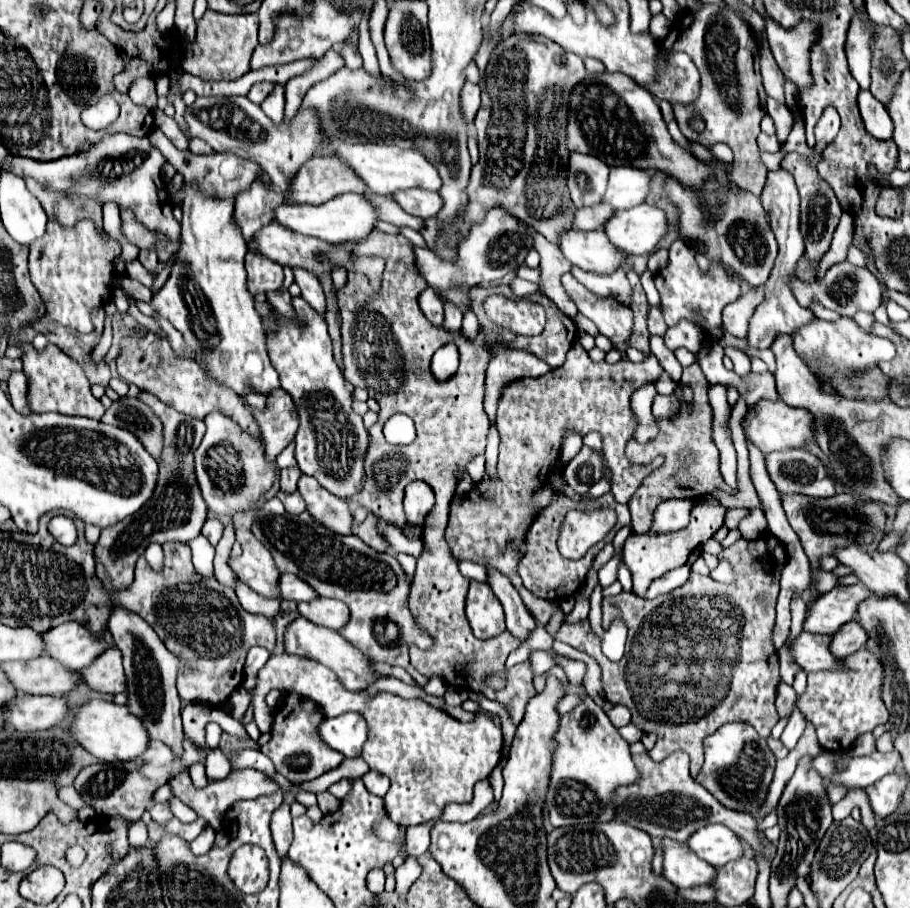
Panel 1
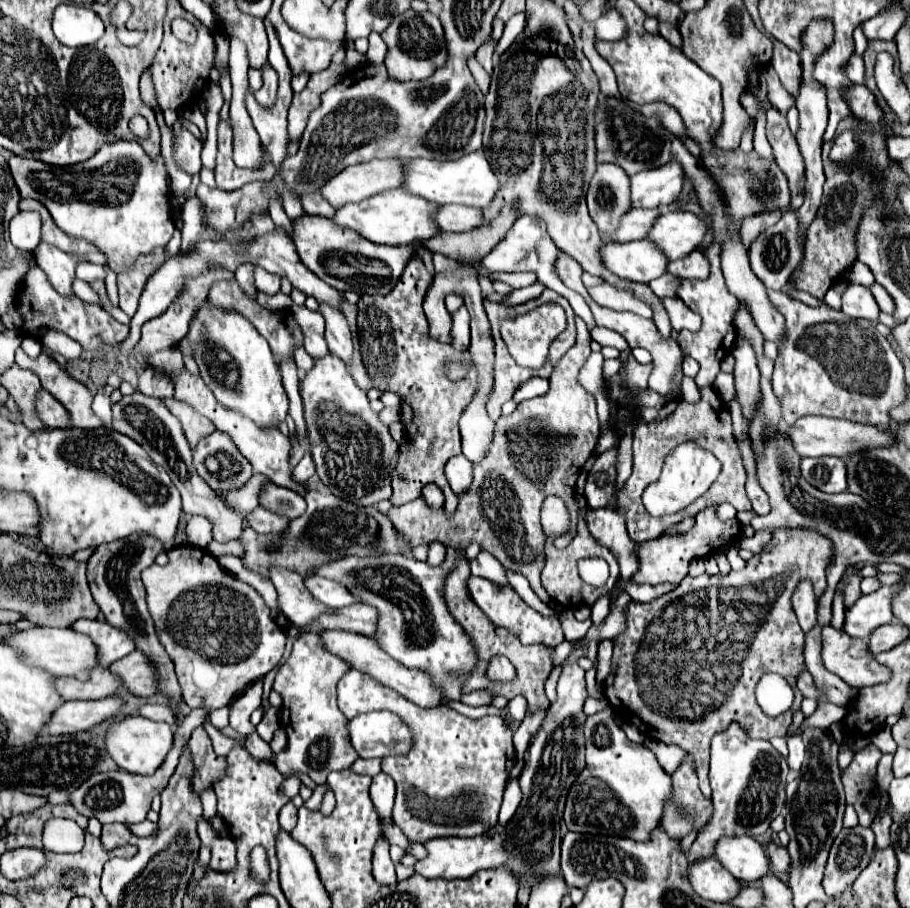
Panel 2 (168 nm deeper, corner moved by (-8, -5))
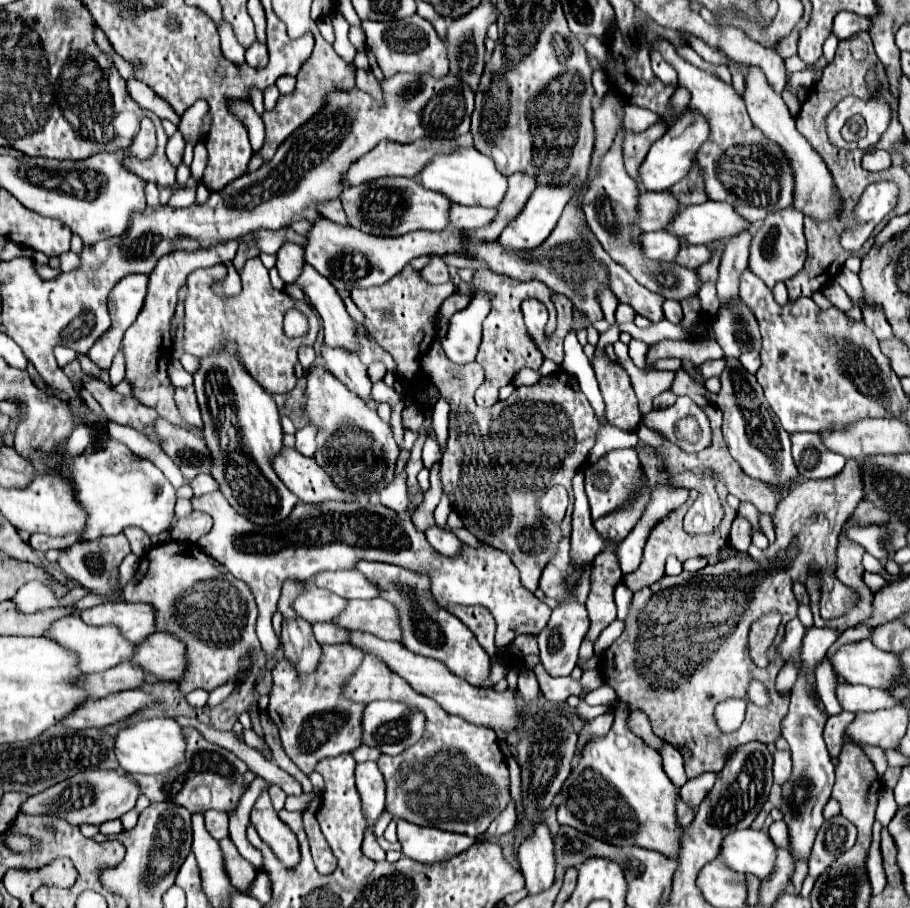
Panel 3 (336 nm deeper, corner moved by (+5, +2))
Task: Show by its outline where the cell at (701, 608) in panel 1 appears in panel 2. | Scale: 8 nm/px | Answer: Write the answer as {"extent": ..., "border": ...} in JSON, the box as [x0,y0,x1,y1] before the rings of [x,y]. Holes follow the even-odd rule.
{"extent":[605,528,829,798],"border":[[[777,528],[772,532],[772,534],[778,535],[780,534],[780,540],[778,540],[778,536],[775,537],[776,544],[770,550],[764,550],[761,554],[754,555],[746,562],[746,566],[744,569],[740,571],[731,571],[729,574],[725,576],[707,576],[707,574],[703,574],[703,576],[697,576],[697,578],[691,578],[691,576],[687,576],[687,578],[683,578],[681,580],[681,584],[673,590],[673,592],[669,592],[669,594],[665,594],[665,596],[661,596],[661,598],[657,598],[655,602],[651,602],[651,604],[639,604],[639,602],[629,602],[629,606],[627,606],[627,626],[625,626],[625,632],[623,634],[619,634],[617,638],[613,638],[613,662],[611,662],[611,672],[609,672],[609,676],[607,676],[607,680],[605,680],[605,684],[609,686],[609,688],[605,688],[605,698],[609,700],[609,704],[611,704],[611,708],[615,710],[615,714],[619,714],[619,718],[621,720],[625,720],[625,722],[629,722],[629,724],[635,724],[637,728],[639,728],[639,732],[645,736],[645,738],[651,738],[651,740],[659,740],[659,742],[665,742],[665,744],[675,744],[675,746],[679,746],[679,748],[683,748],[685,752],[691,752],[693,756],[695,756],[695,768],[697,768],[697,776],[699,776],[699,786],[701,786],[701,792],[709,798],[711,796],[711,788],[709,788],[709,744],[711,744],[711,738],[717,734],[717,732],[723,732],[731,722],[737,722],[741,728],[745,728],[745,732],[749,734],[749,736],[753,736],[753,738],[763,738],[763,740],[771,740],[773,736],[785,736],[787,734],[787,730],[789,730],[789,726],[791,726],[791,714],[795,712],[795,710],[799,710],[799,706],[801,706],[801,692],[797,690],[797,686],[795,686],[795,680],[797,680],[797,676],[799,676],[799,668],[803,666],[805,668],[805,660],[803,660],[803,630],[799,628],[799,624],[797,624],[797,618],[795,618],[795,614],[793,614],[793,608],[791,608],[791,594],[793,594],[793,590],[795,590],[795,586],[797,586],[797,582],[801,580],[801,578],[813,578],[813,586],[815,586],[815,590],[817,590],[817,598],[825,592],[825,586],[827,586],[827,580],[825,580],[825,566],[829,564],[829,542],[825,542],[825,538],[821,538],[821,534],[813,534],[813,530],[781,530],[781,528]],[[731,582],[747,582],[747,586],[745,588],[737,588],[735,592],[731,592]],[[733,630],[743,630],[743,632],[739,632],[739,634],[743,634],[743,636],[731,636],[729,638],[729,632],[733,632]],[[767,672],[777,672],[777,674],[781,674],[787,682],[789,682],[789,686],[793,688],[793,692],[795,692],[795,702],[793,702],[793,708],[791,708],[791,712],[785,712],[785,714],[779,714],[779,716],[775,716],[775,718],[771,718],[771,716],[767,716],[761,708],[759,708],[759,704],[757,704],[757,698],[755,698],[755,686],[757,686],[757,682],[761,680],[761,676],[763,674],[767,674]]]}

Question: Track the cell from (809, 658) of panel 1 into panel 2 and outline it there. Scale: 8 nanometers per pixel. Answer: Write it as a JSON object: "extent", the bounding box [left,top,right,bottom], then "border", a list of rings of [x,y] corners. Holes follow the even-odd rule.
{"extent":[821,626,889,688],"border":[[[833,626],[825,628],[821,656],[823,666],[853,688],[873,686],[889,680],[889,670],[885,670],[885,666],[881,666],[873,654],[869,654],[863,638],[849,638]]]}

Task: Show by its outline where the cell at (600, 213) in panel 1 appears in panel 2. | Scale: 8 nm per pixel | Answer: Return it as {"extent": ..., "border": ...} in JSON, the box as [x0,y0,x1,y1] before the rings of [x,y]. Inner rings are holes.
{"extent":[613,210,659,242],"border":[[[629,210],[621,220],[617,230],[613,232],[613,240],[627,242],[627,240],[641,240],[647,236],[651,224],[657,220],[659,210]]]}

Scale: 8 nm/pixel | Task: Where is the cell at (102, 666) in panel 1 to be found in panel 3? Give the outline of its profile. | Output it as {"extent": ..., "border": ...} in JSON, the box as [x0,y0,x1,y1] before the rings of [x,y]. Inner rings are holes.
{"extent":[134,631,188,681],"border":[[[160,631],[136,647],[134,663],[152,671],[158,681],[180,679],[188,669],[186,643],[172,633]]]}

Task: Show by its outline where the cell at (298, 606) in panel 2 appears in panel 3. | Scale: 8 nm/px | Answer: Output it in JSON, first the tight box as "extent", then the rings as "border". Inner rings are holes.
{"extent":[294,583,348,623],"border":[[[308,583],[306,591],[294,601],[296,613],[302,615],[310,623],[332,621],[346,609],[346,605],[348,605],[348,601],[344,597],[338,597],[312,583]]]}

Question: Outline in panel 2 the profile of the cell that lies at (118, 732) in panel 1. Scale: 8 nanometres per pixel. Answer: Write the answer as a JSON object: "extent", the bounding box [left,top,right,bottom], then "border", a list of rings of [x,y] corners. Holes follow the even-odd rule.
{"extent":[105,716,173,774],"border":[[[125,716],[119,722],[113,722],[105,734],[105,750],[115,760],[121,770],[133,774],[153,774],[161,766],[165,754],[173,744],[173,730],[165,722],[155,722],[143,716]]]}

